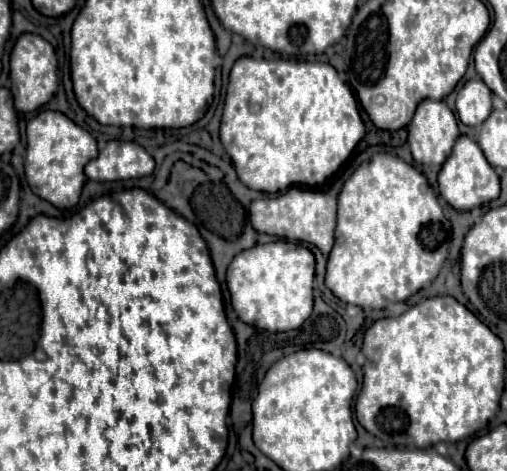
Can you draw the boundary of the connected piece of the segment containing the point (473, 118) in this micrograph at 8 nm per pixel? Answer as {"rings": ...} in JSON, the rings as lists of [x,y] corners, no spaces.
{"rings":[[[469,79],[457,93],[459,119],[469,127],[479,127],[491,113],[491,89],[481,79]]]}

